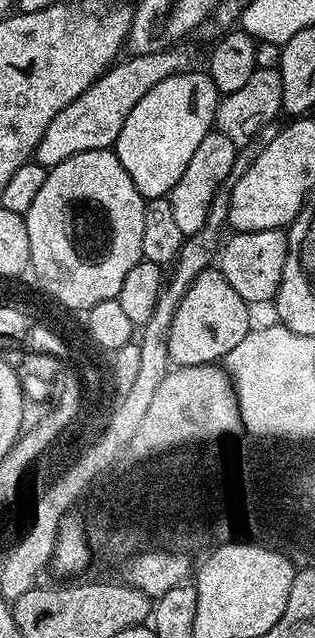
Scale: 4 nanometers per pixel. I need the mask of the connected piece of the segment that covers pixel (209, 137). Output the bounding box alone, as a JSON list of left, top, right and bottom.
[168,128,239,236]

